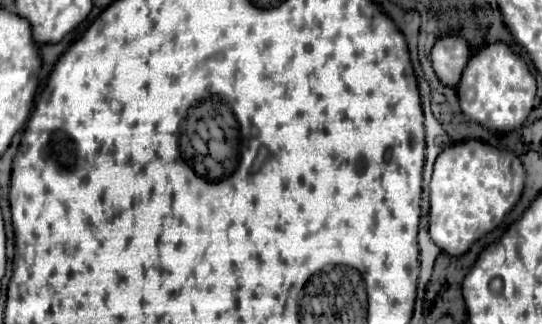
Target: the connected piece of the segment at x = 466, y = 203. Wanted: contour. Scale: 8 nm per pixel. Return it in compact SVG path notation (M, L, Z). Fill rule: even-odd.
M479 139L449 145L439 153L431 177L431 239L447 255L463 255L473 241L481 239L487 231L493 231L513 209L523 193L523 181L523 163L507 149L493 147Z

